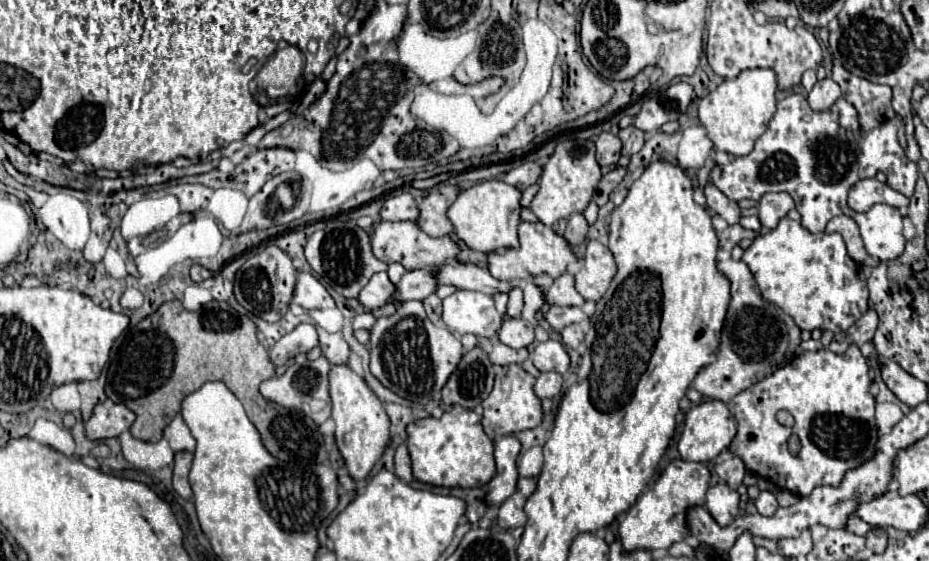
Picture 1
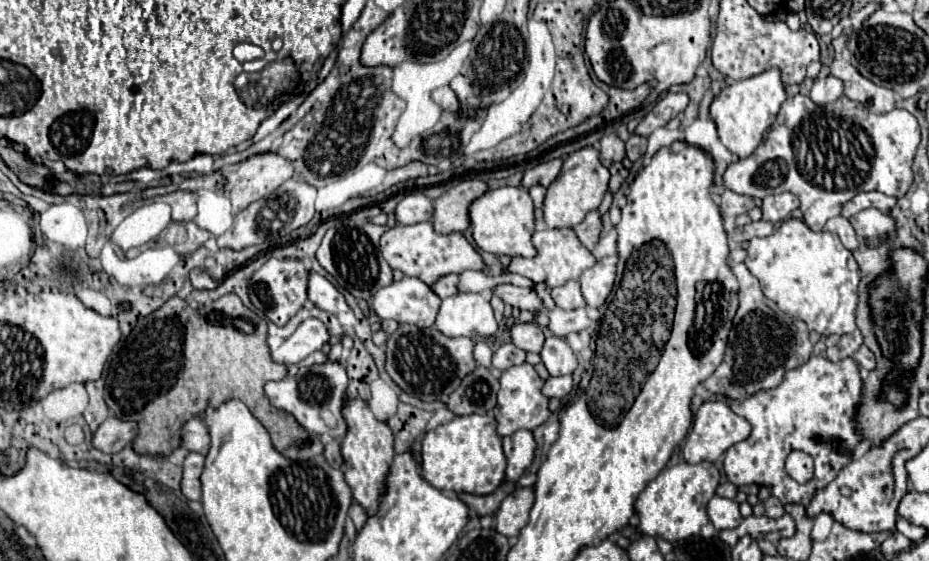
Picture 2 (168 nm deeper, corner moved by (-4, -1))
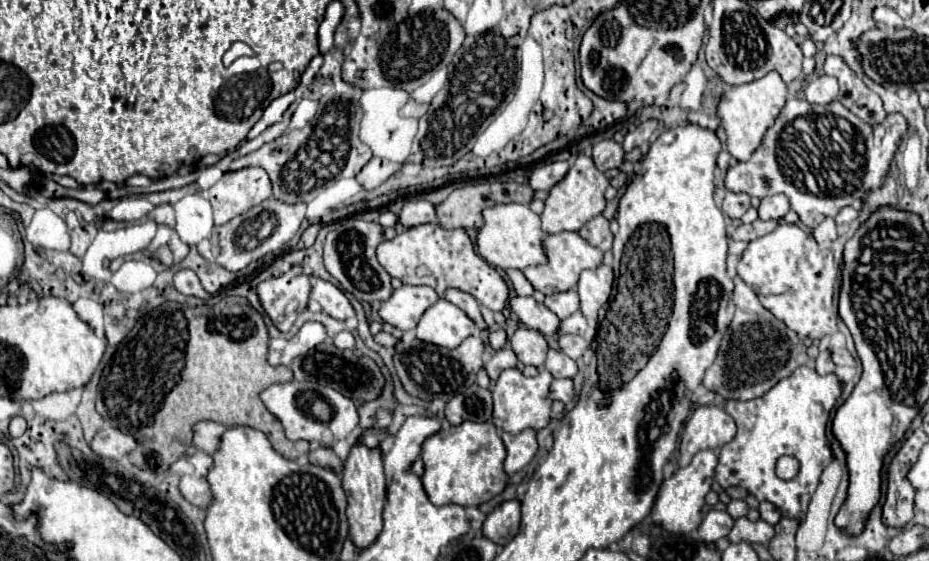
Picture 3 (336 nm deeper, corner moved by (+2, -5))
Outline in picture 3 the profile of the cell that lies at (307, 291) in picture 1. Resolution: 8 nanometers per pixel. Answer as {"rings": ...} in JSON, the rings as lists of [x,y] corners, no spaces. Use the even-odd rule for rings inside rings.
{"rings":[[[314,279],[312,291],[310,291],[310,299],[318,301],[322,311],[328,313],[334,319],[348,319],[354,317],[354,309],[350,305],[350,301],[346,299],[346,295],[332,283],[322,281],[322,279]]]}

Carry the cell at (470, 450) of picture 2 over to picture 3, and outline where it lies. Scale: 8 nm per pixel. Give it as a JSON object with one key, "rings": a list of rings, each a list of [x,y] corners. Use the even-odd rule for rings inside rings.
{"rings":[[[464,421],[456,427],[452,425],[448,429],[440,429],[432,437],[428,437],[422,445],[424,491],[428,493],[434,505],[446,505],[446,503],[456,503],[462,507],[480,505],[504,491],[506,485],[506,473],[502,469],[504,457],[506,457],[504,443],[498,435],[498,429],[490,421],[486,423]]]}

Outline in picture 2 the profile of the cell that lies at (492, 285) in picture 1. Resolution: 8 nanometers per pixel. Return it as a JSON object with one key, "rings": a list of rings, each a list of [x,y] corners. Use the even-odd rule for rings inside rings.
{"rings":[[[498,285],[498,287],[494,287],[494,295],[498,295],[504,303],[518,307],[518,309],[526,309],[530,313],[544,311],[542,299],[536,295],[534,289],[522,289],[522,287],[514,287],[514,285]]]}

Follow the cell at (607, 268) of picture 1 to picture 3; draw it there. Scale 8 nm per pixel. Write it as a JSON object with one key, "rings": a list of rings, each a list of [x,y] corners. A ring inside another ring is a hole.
{"rings":[[[600,265],[592,271],[580,273],[578,281],[578,295],[580,295],[580,311],[584,313],[586,319],[596,319],[598,309],[610,299],[614,285],[614,273],[612,267]]]}

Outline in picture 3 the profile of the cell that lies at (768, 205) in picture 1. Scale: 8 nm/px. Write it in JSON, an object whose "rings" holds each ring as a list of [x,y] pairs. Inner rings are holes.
{"rings":[[[784,195],[764,197],[758,207],[758,215],[762,221],[768,221],[768,219],[780,221],[788,211],[790,211],[790,203],[788,203],[788,197],[784,197]]]}

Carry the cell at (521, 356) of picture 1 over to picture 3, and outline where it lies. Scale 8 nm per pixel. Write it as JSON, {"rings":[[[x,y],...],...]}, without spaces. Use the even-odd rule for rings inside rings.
{"rings":[[[506,345],[506,347],[502,347],[502,349],[498,349],[498,351],[494,353],[494,357],[484,365],[484,369],[488,371],[488,377],[490,377],[492,381],[496,381],[498,375],[500,375],[504,369],[516,367],[516,363],[518,363],[516,355],[514,355],[512,349]]]}

